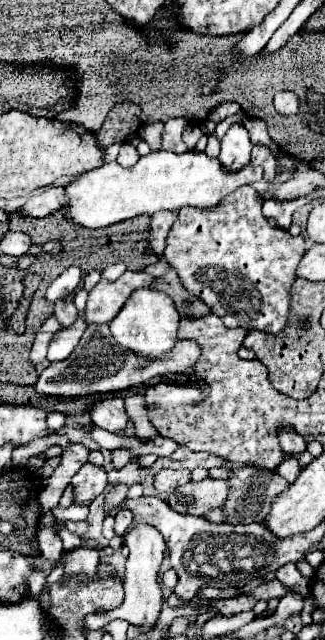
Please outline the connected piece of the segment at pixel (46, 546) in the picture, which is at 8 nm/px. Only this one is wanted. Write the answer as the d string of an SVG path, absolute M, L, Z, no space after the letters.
M47 511L43 517L41 517L41 523L43 527L39 529L37 533L37 539L39 539L39 547L41 547L41 555L45 559L49 559L51 563L57 563L59 561L59 553L61 553L61 539L57 533L53 533L53 515Z

